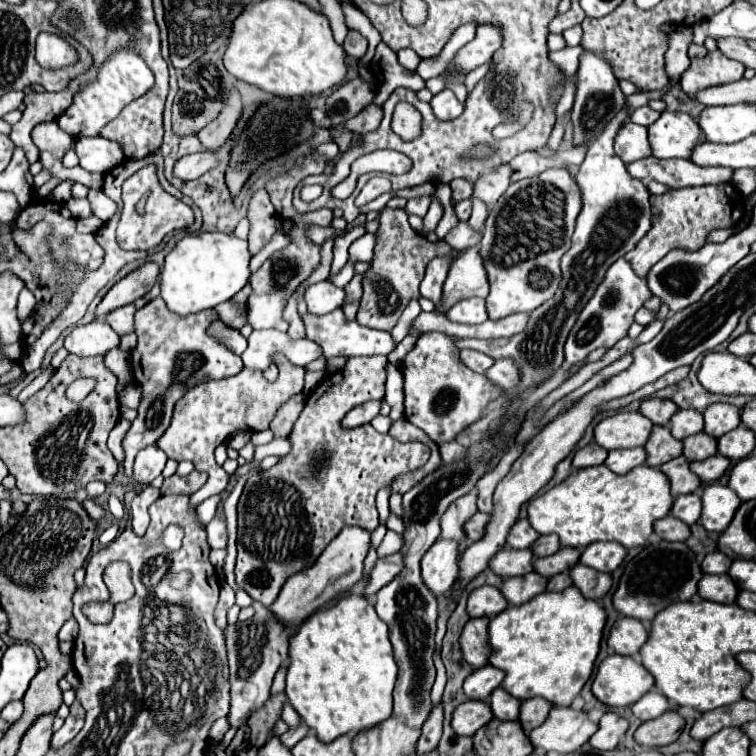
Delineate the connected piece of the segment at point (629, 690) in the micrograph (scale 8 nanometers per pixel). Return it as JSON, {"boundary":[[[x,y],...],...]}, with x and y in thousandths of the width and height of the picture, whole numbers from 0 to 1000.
{"boundary":[[[803,868],[787,892],[784,918],[803,934],[835,934],[864,910],[866,899],[835,868]]]}

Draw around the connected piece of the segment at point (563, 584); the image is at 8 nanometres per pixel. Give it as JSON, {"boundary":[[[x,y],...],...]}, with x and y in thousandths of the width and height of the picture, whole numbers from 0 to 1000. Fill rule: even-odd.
{"boundary":[[[750,757],[737,759],[737,762],[726,765],[726,770],[724,770],[724,780],[726,780],[726,783],[742,783],[742,780],[747,780],[750,775],[755,775],[755,765],[753,765]]]}

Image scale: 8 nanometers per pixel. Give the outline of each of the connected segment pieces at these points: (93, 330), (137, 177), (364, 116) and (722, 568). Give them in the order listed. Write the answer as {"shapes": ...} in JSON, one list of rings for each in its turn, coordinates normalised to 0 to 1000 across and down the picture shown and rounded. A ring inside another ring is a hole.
{"shapes":[[[[123,423],[112,431],[99,431],[86,447],[86,460],[99,471],[139,471],[157,458],[155,439],[139,423]]],[[[202,217],[181,225],[171,238],[165,238],[163,283],[157,291],[157,325],[163,331],[200,331],[224,307],[242,304],[250,296],[255,296],[255,278],[213,249],[213,243],[208,238],[208,225]],[[184,267],[189,267],[189,272],[192,272],[192,286],[181,283],[181,278],[179,278],[179,272]]],[[[488,138],[470,156],[464,156],[462,161],[456,161],[454,169],[462,172],[462,175],[467,175],[467,177],[475,177],[478,180],[478,177],[485,177],[485,175],[499,172],[504,156],[507,156],[507,143]]],[[[940,730],[940,733],[935,733],[935,735],[930,738],[927,751],[930,751],[933,759],[959,759],[959,757],[964,754],[967,743],[970,743],[970,741],[967,741],[964,735],[959,735],[959,733],[954,733],[954,730]]]]}

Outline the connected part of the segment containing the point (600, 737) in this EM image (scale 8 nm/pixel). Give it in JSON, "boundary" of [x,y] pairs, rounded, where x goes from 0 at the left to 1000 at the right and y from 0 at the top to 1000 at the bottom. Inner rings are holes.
{"boundary":[[[803,942],[803,944],[798,944],[798,950],[792,955],[792,966],[782,974],[779,984],[790,992],[811,992],[827,974],[829,963],[832,963],[832,955],[827,950],[811,944],[811,942]]]}

